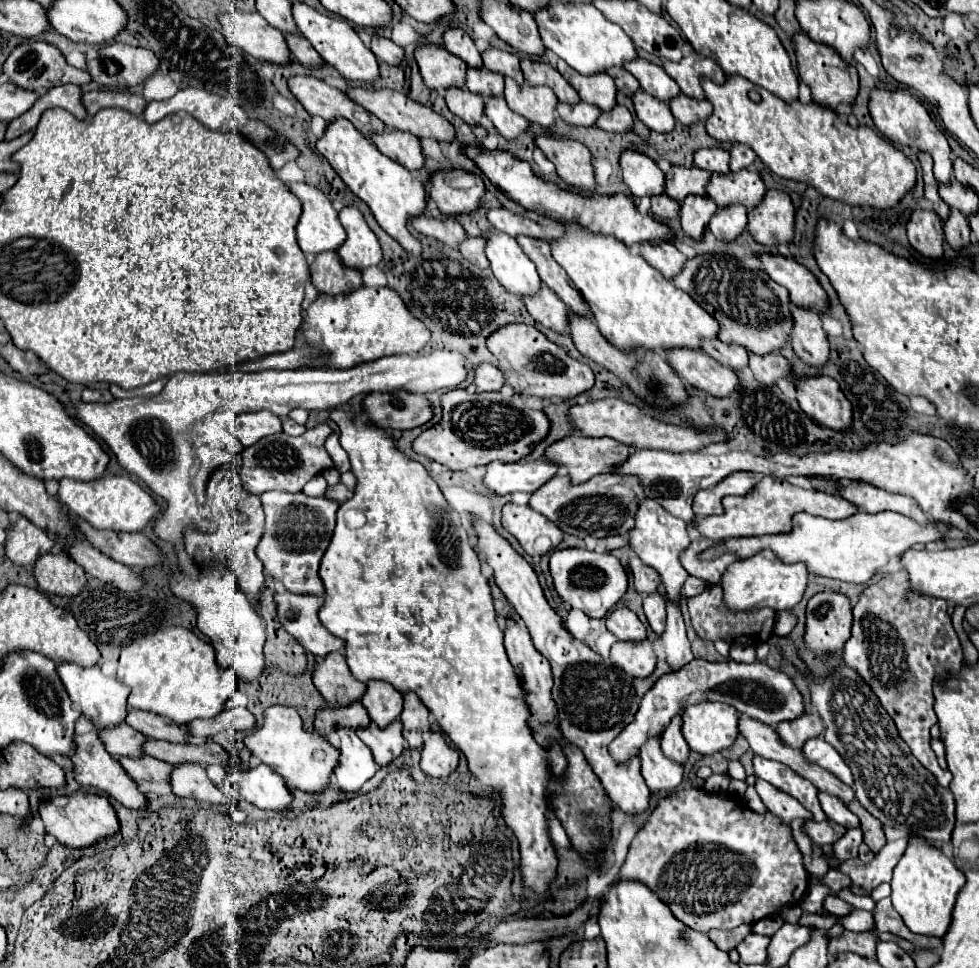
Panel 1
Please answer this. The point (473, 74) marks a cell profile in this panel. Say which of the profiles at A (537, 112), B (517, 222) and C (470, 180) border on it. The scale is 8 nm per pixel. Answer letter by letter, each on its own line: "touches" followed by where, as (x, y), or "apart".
A: touches (504, 85)
B: apart
C: apart

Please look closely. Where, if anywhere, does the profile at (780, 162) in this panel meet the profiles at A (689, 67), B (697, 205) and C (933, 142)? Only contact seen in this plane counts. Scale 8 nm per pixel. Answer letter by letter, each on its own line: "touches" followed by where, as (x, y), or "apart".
A: touches (713, 82)
B: apart
C: touches (885, 137)

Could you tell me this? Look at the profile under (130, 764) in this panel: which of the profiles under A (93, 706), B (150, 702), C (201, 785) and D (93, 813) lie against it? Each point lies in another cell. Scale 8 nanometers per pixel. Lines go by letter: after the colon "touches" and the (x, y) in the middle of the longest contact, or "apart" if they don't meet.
A: apart
B: apart
C: touches (169, 774)
D: apart

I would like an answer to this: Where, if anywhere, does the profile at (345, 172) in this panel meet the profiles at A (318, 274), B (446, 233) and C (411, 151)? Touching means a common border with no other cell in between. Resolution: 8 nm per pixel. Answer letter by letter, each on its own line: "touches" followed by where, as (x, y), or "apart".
A: apart
B: touches (411, 217)
C: touches (391, 158)

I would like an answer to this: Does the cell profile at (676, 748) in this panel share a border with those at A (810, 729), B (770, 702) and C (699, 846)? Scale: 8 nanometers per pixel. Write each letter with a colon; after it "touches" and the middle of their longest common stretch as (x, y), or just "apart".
A: apart
B: touches (669, 722)
C: apart

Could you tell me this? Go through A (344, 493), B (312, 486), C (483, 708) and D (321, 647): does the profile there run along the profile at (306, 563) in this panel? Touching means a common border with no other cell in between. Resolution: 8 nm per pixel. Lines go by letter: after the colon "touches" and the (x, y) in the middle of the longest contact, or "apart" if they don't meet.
A: touches (333, 499)
B: touches (311, 495)
C: touches (325, 551)
D: touches (301, 593)

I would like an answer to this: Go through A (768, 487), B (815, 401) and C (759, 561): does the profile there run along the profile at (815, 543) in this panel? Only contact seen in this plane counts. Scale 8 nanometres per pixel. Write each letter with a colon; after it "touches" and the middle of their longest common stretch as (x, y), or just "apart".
A: touches (792, 525)
B: apart
C: touches (779, 558)

